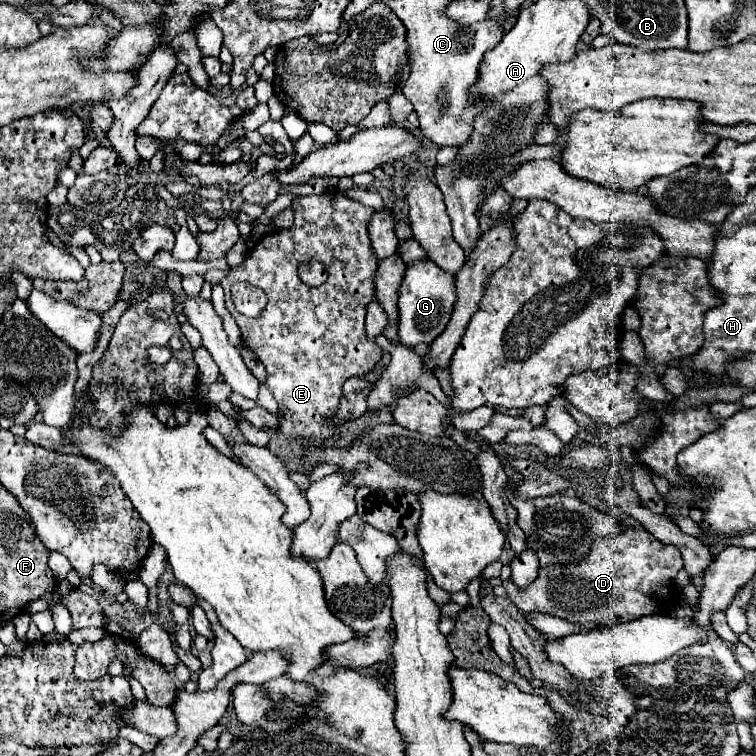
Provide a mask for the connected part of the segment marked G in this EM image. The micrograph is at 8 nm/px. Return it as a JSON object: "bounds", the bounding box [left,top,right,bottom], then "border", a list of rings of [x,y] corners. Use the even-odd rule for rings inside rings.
{"bounds":[398,258,456,346],"border":[[[430,258],[420,262],[410,262],[404,272],[404,282],[400,284],[400,298],[398,298],[398,312],[400,312],[400,340],[404,346],[416,346],[420,342],[432,344],[440,332],[444,332],[452,306],[456,302],[456,278],[440,270]]]}

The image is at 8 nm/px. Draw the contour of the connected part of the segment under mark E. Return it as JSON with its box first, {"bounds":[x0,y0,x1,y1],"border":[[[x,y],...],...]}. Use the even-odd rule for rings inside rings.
{"bounds":[220,190,382,444],"border":[[[328,190],[320,196],[300,196],[294,200],[292,210],[294,226],[262,236],[250,248],[244,262],[232,268],[220,284],[226,294],[226,308],[242,330],[242,342],[256,352],[256,356],[268,370],[266,386],[278,402],[280,432],[292,440],[312,440],[316,444],[324,444],[330,438],[340,436],[334,416],[340,406],[342,384],[350,376],[364,376],[372,372],[382,358],[382,348],[376,346],[376,342],[370,342],[364,330],[366,308],[372,300],[376,300],[374,278],[378,258],[372,250],[372,242],[368,236],[368,222],[374,210],[346,198],[340,190]],[[308,260],[318,260],[326,266],[328,280],[322,286],[310,288],[298,278],[298,266]],[[234,282],[250,282],[264,290],[264,294],[268,296],[268,306],[260,316],[248,318],[242,316],[234,306],[230,306],[230,286]]]}

